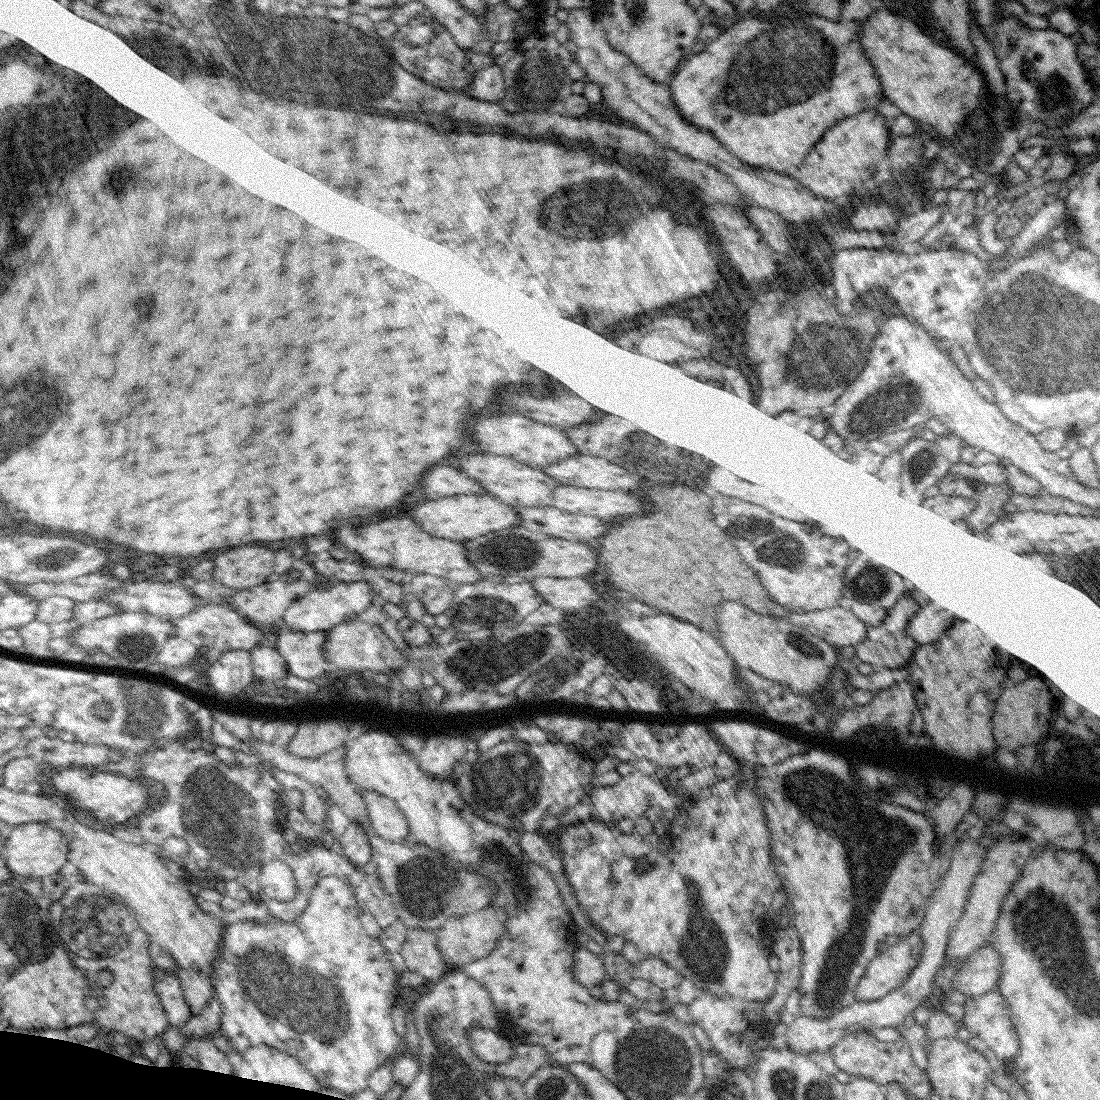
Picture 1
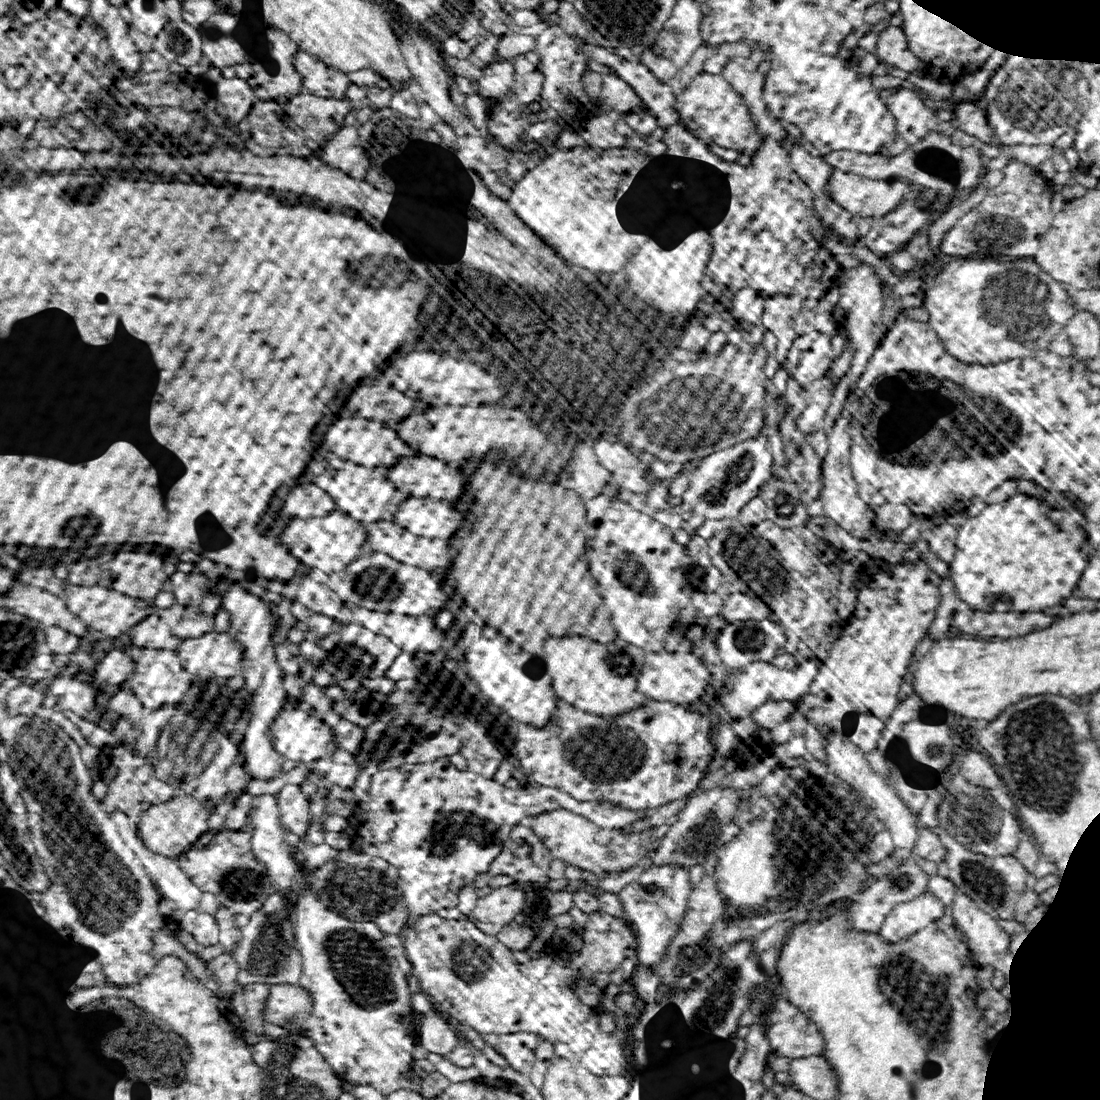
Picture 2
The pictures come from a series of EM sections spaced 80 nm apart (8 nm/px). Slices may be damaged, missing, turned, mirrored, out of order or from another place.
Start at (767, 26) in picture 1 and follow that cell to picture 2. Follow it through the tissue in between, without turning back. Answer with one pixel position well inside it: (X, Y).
(594, 205)

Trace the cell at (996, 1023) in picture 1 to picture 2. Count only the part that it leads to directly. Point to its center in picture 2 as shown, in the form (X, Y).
(813, 1075)

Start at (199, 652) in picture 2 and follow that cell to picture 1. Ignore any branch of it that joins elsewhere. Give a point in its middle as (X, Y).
(352, 644)

